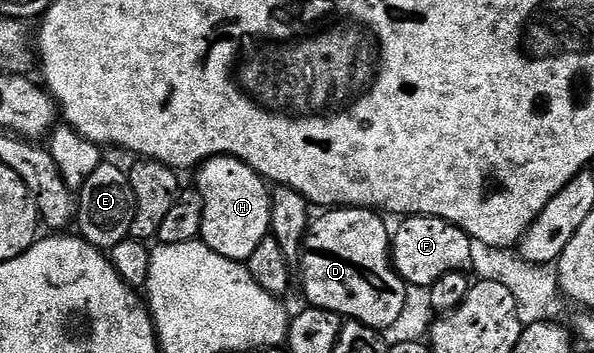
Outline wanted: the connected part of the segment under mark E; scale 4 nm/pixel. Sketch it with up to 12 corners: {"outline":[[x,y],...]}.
{"outline":[[102,162],[78,190],[74,224],[111,250],[131,237],[128,172]]}

